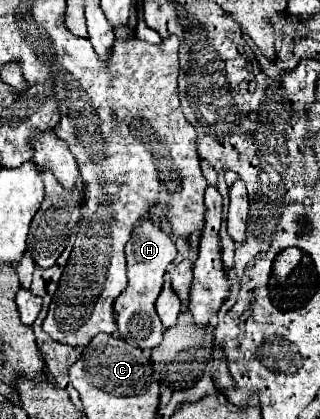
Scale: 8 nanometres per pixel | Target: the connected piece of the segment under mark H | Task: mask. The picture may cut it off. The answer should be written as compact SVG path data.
M149 221L137 225L133 229L129 243L125 245L125 257L127 257L127 289L115 299L115 323L121 339L125 339L129 345L135 345L139 349L153 349L161 343L163 337L163 325L155 313L155 299L159 297L159 291L165 283L165 269L175 259L177 249L171 239L171 235L163 233L159 225L153 225Z

